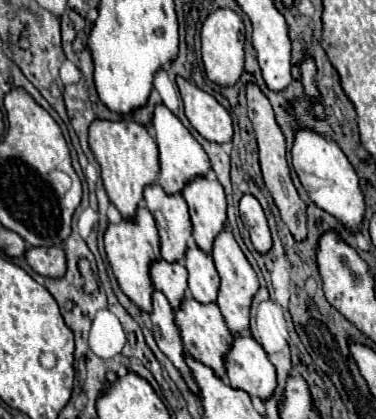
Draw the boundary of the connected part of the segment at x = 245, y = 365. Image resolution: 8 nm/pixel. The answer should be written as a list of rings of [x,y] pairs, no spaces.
[[[247,334],[233,336],[233,344],[225,354],[225,370],[233,388],[241,388],[261,400],[271,396],[277,386],[275,368],[265,350]]]

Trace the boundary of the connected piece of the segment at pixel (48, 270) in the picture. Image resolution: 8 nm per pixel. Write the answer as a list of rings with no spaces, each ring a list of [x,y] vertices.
[[[27,248],[25,258],[29,266],[47,278],[63,278],[67,272],[67,258],[63,248]]]

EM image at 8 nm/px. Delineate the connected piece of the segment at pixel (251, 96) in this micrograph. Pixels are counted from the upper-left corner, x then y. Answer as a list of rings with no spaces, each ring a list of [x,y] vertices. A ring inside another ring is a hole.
[[[249,82],[247,84],[247,104],[249,104],[249,118],[251,118],[251,124],[253,124],[253,130],[255,130],[255,138],[257,138],[257,146],[259,146],[259,164],[261,164],[261,172],[263,172],[263,180],[265,180],[265,186],[269,190],[269,194],[273,196],[277,208],[279,208],[279,214],[281,214],[281,220],[287,224],[287,228],[291,230],[291,234],[297,238],[297,240],[303,240],[307,236],[307,228],[305,228],[305,202],[299,198],[293,182],[291,182],[291,174],[289,174],[289,166],[287,166],[287,148],[285,148],[285,138],[275,122],[275,116],[273,116],[273,108],[271,108],[271,102],[267,100],[267,96],[261,92],[261,88],[255,84],[255,82]]]

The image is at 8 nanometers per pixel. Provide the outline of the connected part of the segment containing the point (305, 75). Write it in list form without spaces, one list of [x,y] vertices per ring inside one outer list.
[[[305,58],[301,62],[301,80],[303,80],[303,86],[305,86],[305,92],[309,96],[319,96],[317,94],[317,88],[313,86],[313,80],[315,80],[315,62],[311,58]]]

